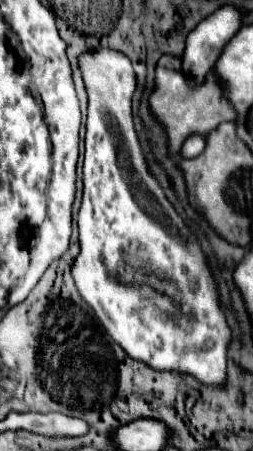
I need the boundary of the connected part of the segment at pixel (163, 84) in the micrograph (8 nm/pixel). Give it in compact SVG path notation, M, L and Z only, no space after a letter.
M163 55L159 59L159 63L157 63L157 73L155 73L157 89L149 97L153 113L167 127L169 141L171 141L171 155L179 153L183 141L189 135L193 135L193 133L207 135L209 131L217 129L223 121L233 121L235 113L237 113L235 107L233 107L233 103L225 97L225 89L223 89L219 77L213 71L205 77L203 83L197 83L197 81L189 81L189 77L183 73L181 65L183 65L181 57Z

